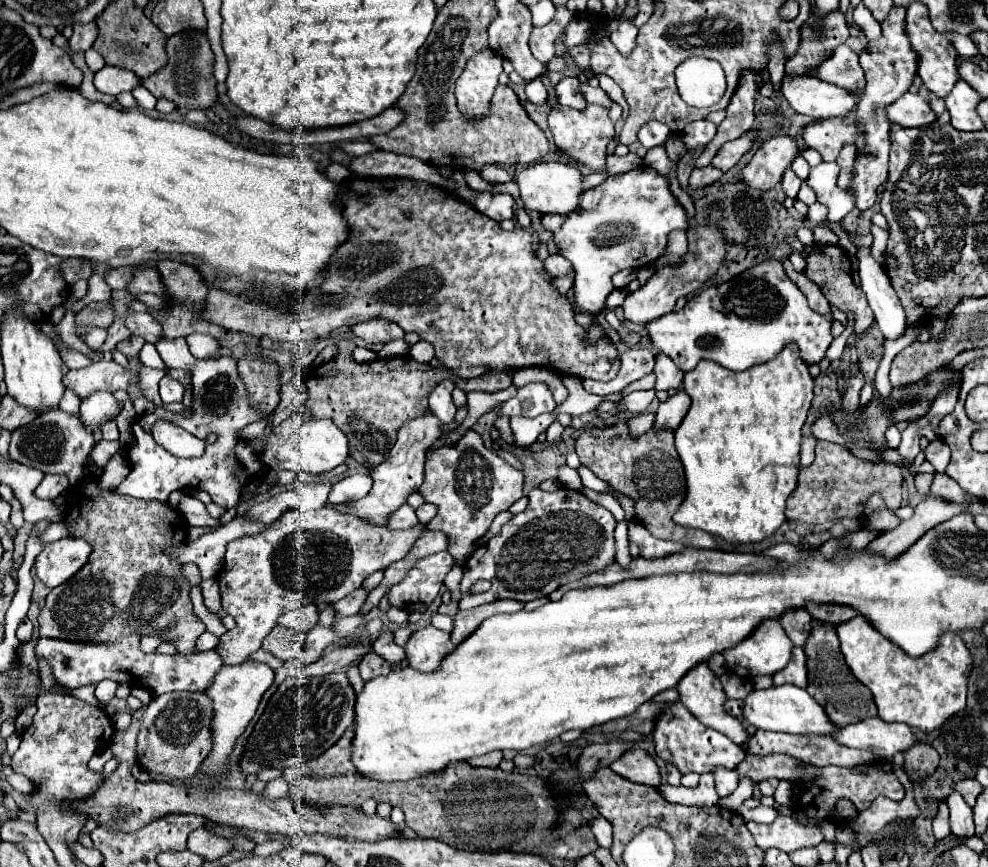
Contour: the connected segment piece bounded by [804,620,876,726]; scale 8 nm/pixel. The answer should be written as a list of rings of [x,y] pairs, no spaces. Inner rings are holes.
[[[820,620],[810,622],[812,630],[806,638],[806,666],[808,666],[808,686],[806,692],[826,710],[826,716],[834,726],[844,726],[852,722],[860,722],[876,716],[876,704],[870,690],[854,678],[850,668],[844,662],[840,652],[840,642],[832,624],[824,624]]]

